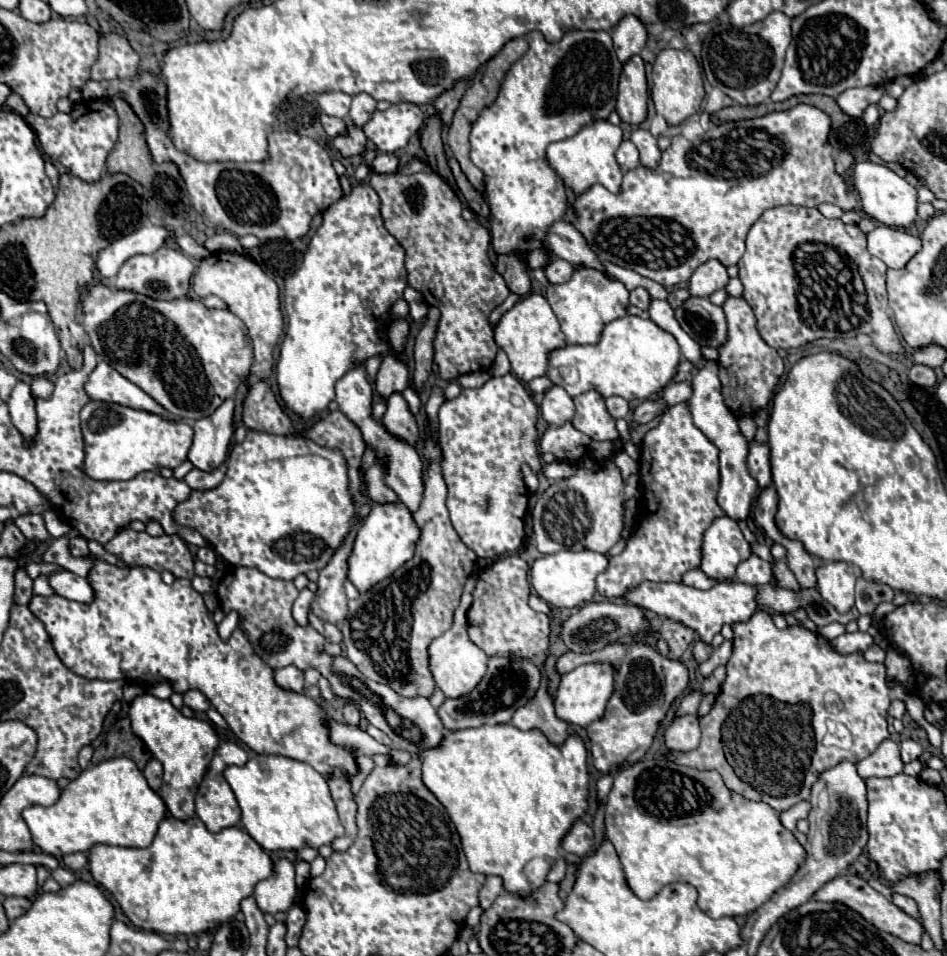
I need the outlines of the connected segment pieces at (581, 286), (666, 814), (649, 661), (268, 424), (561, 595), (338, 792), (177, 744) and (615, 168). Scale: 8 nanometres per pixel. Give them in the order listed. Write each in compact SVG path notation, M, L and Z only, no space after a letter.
M583 266L575 268L569 282L547 286L545 298L561 324L567 344L595 344L603 326L615 318L625 316L625 308L629 306L629 292L621 282Z
M639 760L639 762L631 764L631 766L627 766L625 770L621 770L615 776L615 784L613 784L611 792L609 792L607 806L605 806L605 836L613 842L613 846L617 850L617 856L621 860L621 866L625 870L625 876L627 876L627 886L631 888L631 892L635 896L639 896L641 900L649 900L667 884L687 882L687 884L697 888L697 892L699 892L699 904L697 906L705 914L709 914L711 918L743 916L743 914L753 912L763 902L767 902L775 890L779 890L781 886L785 886L791 880L791 876L795 874L795 870L799 868L799 864L805 858L803 846L795 840L795 836L789 830L783 828L783 824L779 822L779 816L773 812L773 808L769 804L747 800L741 794L729 790L723 784L723 778L719 776L719 772L715 772L715 770L695 770L695 768L687 768L687 766L677 766L677 764L667 762L667 760Z
M615 642L591 654L575 654L575 652L563 654L557 660L557 672L567 674L579 664L589 664L589 662L611 662L615 668L615 692L607 704L607 710L601 720L595 720L593 724L587 726L593 764L599 772L607 774L613 768L623 766L633 752L647 750L653 742L657 726L667 712L663 704L663 684L665 684L665 674L661 670L663 656L659 656L655 648Z
M263 380L249 386L249 394L243 402L243 424L255 432L293 436L297 430L281 404L277 402L275 392Z
M563 550L563 552L541 556L533 562L531 586L541 600L553 604L555 608L579 608L579 606L585 606L587 602L591 602L591 598L595 594L595 578L605 568L607 568L605 554L589 552L589 550L581 550L581 552Z
M333 770L331 776L327 778L327 784L331 788L341 826L345 828L345 834L339 836L337 840L333 840L331 846L333 846L333 850L347 850L357 836L357 826L355 826L357 804L355 804L355 798L353 798L353 792L351 792L349 776L343 770Z
M141 694L131 702L129 720L133 732L147 744L153 756L163 764L163 786L161 798L171 816L185 820L195 816L195 794L203 780L203 774L219 746L219 738L213 726L201 718L183 716L169 700L159 700L153 694Z
M597 120L593 124L583 126L575 136L549 144L547 160L575 194L581 194L593 184L603 184L609 192L619 192L623 174L619 164L615 162L615 152L621 142L623 130L619 126L613 126L609 120Z

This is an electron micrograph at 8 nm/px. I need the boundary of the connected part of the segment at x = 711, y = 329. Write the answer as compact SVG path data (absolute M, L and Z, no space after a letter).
M691 296L675 310L675 318L681 328L701 346L717 348L725 340L725 314L721 306L707 302L707 298Z

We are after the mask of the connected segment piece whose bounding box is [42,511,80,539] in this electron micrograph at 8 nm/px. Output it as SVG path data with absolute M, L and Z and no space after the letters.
M46 511L42 516L51 539L57 539L65 535L69 538L80 535L77 534L75 529L69 526L69 524L67 524L56 512Z

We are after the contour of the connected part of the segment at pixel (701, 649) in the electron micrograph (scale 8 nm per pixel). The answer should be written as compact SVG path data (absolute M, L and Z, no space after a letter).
M697 640L695 646L693 646L693 658L697 660L697 664L703 664L709 656L711 656L711 646L701 642L701 640Z

